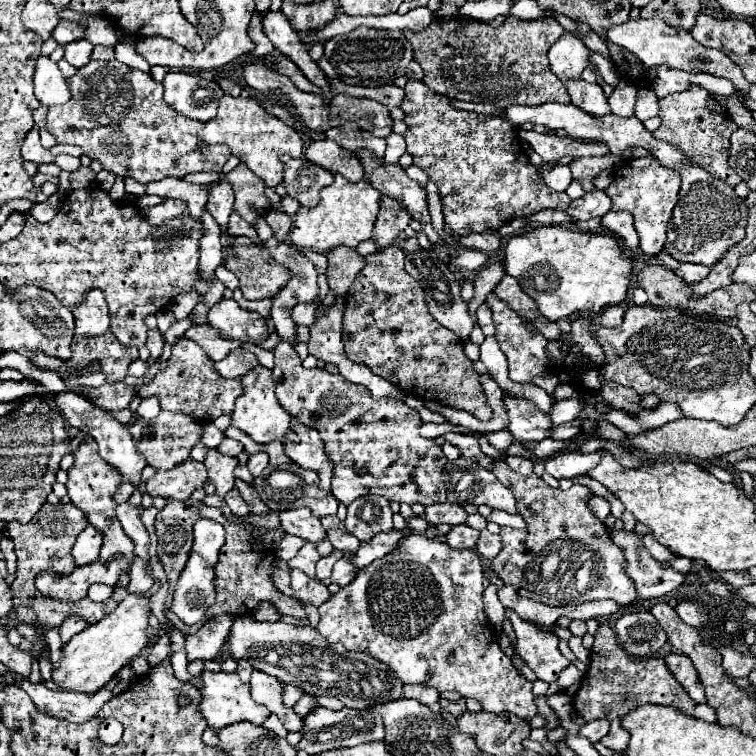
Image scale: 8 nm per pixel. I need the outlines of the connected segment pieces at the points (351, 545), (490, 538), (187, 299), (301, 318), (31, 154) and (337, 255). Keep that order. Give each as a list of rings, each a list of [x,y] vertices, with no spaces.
[[[324,516],[322,520],[322,526],[326,528],[326,540],[330,540],[330,544],[334,546],[334,550],[342,550],[344,554],[354,554],[360,546],[360,540],[354,538],[354,536],[348,536],[346,528],[344,528],[344,522],[338,520],[338,516]]]
[[[482,530],[480,536],[478,536],[478,542],[476,542],[476,552],[488,560],[492,560],[498,552],[500,552],[500,536],[498,534],[490,534],[488,530]]]
[[[190,290],[186,296],[176,296],[176,300],[172,304],[172,312],[174,312],[176,320],[184,320],[200,300],[202,300],[202,294],[196,290]]]
[[[317,301],[315,303],[299,303],[290,310],[290,318],[296,322],[296,324],[304,324],[304,326],[310,326],[314,324],[316,316],[314,316],[314,310],[322,303]]]
[[[32,128],[32,132],[26,134],[26,138],[22,140],[20,152],[22,152],[24,160],[32,160],[32,162],[54,162],[54,156],[50,154],[50,150],[46,150],[40,144],[38,128]]]
[[[332,248],[326,254],[326,258],[328,258],[326,270],[328,286],[336,294],[336,298],[342,298],[350,290],[350,284],[354,282],[356,274],[362,270],[364,260],[362,256],[356,254],[354,248]]]

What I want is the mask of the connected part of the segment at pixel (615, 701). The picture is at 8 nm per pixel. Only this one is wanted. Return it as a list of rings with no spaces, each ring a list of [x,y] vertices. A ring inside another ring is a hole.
[[[602,624],[598,634],[594,636],[594,646],[590,650],[590,666],[588,672],[584,674],[584,680],[574,694],[574,708],[576,712],[586,720],[596,720],[596,718],[608,718],[616,728],[612,728],[606,739],[601,740],[604,746],[612,750],[624,750],[630,739],[630,734],[624,728],[620,728],[620,716],[632,712],[638,706],[644,704],[660,704],[660,706],[674,706],[686,716],[704,720],[704,722],[716,722],[716,714],[708,704],[696,704],[690,700],[690,696],[684,692],[684,688],[670,676],[664,660],[652,656],[652,658],[632,658],[626,654],[614,636],[614,630],[608,624]]]

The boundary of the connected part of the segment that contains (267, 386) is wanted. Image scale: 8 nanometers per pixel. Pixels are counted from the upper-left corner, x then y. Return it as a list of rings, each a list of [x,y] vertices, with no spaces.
[[[258,366],[258,368],[254,368],[254,372],[248,372],[246,376],[240,378],[244,392],[236,400],[236,408],[232,412],[232,426],[246,432],[258,444],[286,439],[297,443],[298,435],[290,430],[290,414],[278,404],[278,400],[274,396],[274,382],[270,376],[272,376],[272,372],[268,368]]]

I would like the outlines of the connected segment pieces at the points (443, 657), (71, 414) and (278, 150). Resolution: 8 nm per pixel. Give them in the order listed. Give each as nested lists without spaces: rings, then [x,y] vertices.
[[[408,534],[398,542],[396,550],[362,568],[348,586],[318,606],[320,622],[316,630],[328,642],[340,642],[346,650],[364,652],[382,660],[404,684],[424,684],[438,692],[456,690],[462,698],[478,700],[484,712],[510,712],[522,720],[530,720],[536,716],[532,682],[526,680],[500,650],[484,612],[482,582],[484,568],[474,550],[454,550],[446,542]]]
[[[60,392],[56,396],[56,404],[62,410],[62,414],[66,416],[66,422],[70,426],[80,428],[82,432],[88,432],[98,442],[100,456],[106,462],[110,462],[132,484],[140,484],[140,472],[146,466],[146,460],[142,460],[142,456],[138,456],[138,450],[134,448],[134,440],[130,440],[130,432],[126,432],[126,424],[114,420],[112,414],[110,414],[110,410],[96,406],[86,396],[76,394],[76,392]]]
[[[224,94],[218,104],[218,114],[214,120],[208,120],[200,132],[206,144],[226,144],[230,152],[238,156],[266,186],[276,186],[282,182],[284,156],[302,156],[302,138],[298,130],[282,124],[276,116],[270,116],[256,100],[252,98],[234,98]]]

